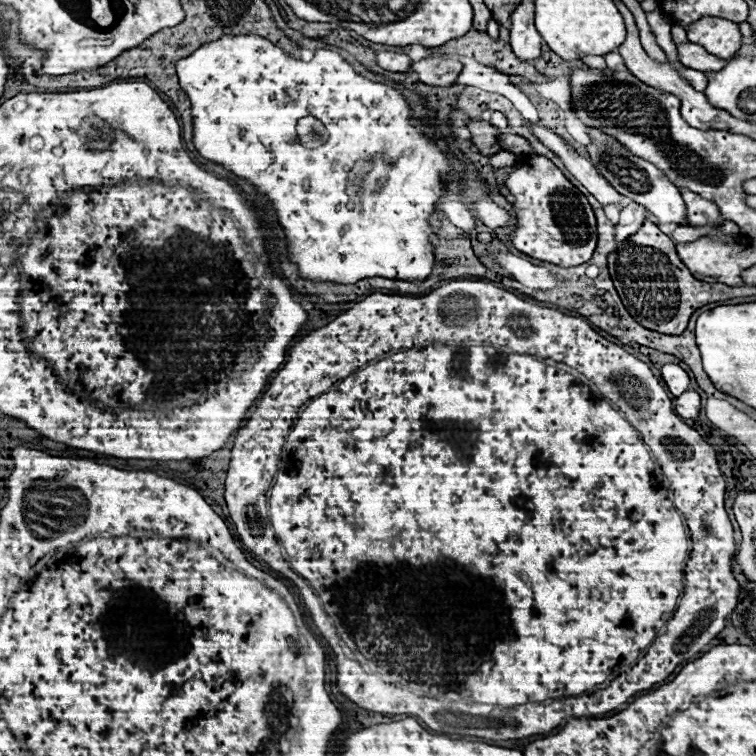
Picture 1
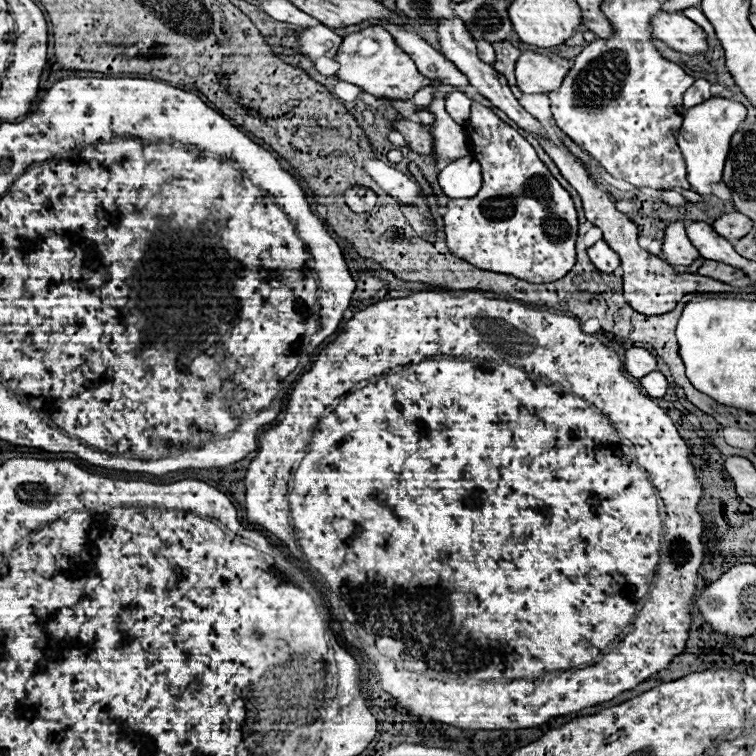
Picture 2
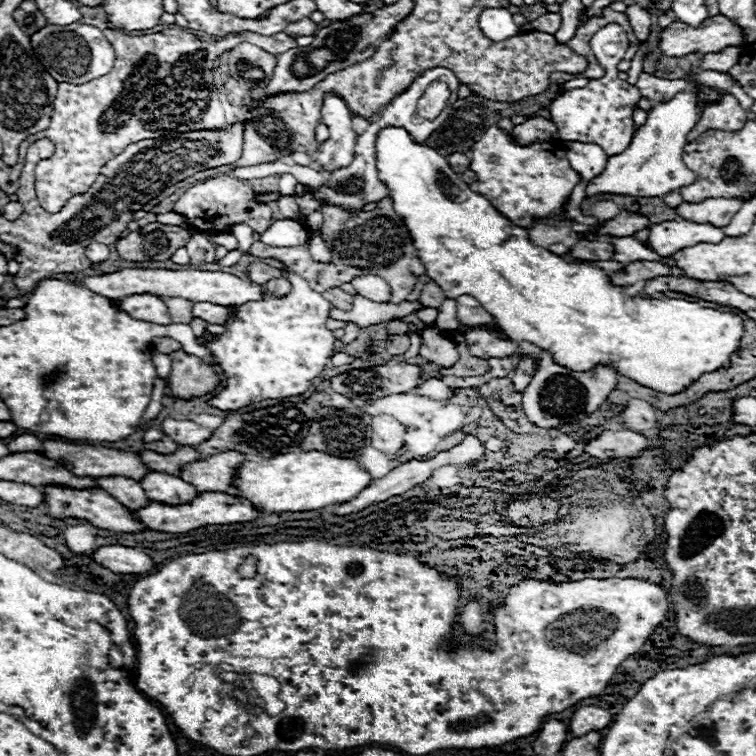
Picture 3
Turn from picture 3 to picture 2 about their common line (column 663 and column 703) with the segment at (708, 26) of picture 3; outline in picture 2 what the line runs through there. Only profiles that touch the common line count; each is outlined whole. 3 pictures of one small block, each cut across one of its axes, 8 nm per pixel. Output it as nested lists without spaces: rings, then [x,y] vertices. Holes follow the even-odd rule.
[[[658,12],[652,18],[652,36],[676,52],[698,54],[708,50],[706,32],[682,14]]]

